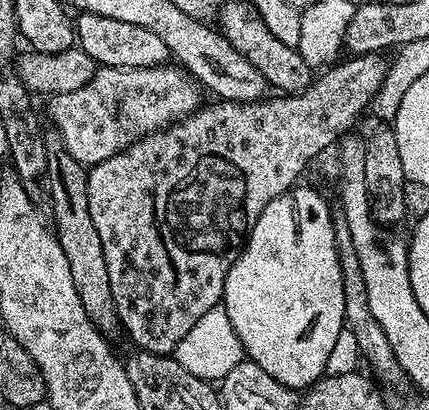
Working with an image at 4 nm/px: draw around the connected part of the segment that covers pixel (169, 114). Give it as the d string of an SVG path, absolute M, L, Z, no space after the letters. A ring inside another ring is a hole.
M172 63L133 69L106 65L97 68L94 79L90 79L86 87L55 94L49 100L52 102L48 113L66 151L70 151L80 165L91 167L118 155L147 133L167 129L195 113L202 105L200 93L200 82L187 69Z

